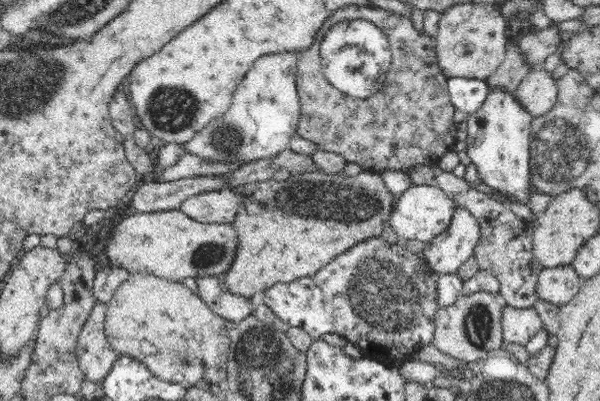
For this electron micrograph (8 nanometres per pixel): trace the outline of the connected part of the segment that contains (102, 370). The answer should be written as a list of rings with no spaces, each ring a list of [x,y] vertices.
[[[97,303],[92,308],[88,319],[82,325],[77,339],[75,354],[86,379],[101,383],[112,369],[119,354],[109,346],[105,334],[105,317],[108,306]]]

